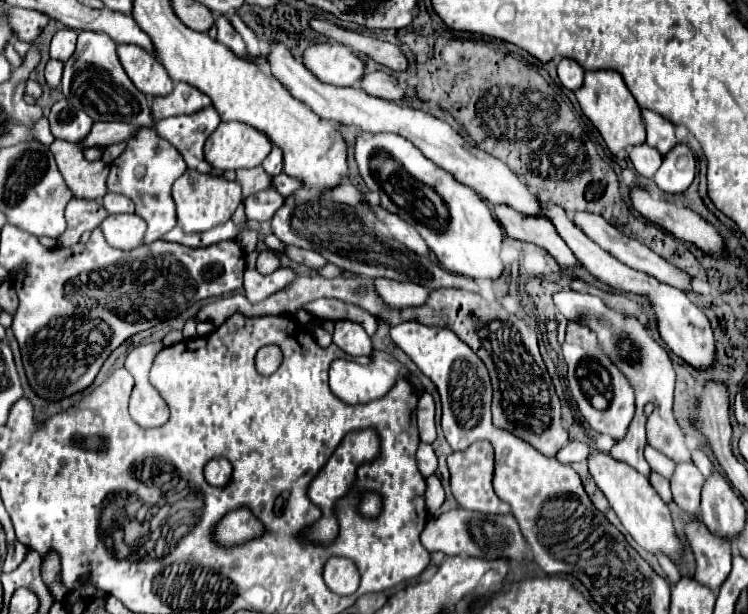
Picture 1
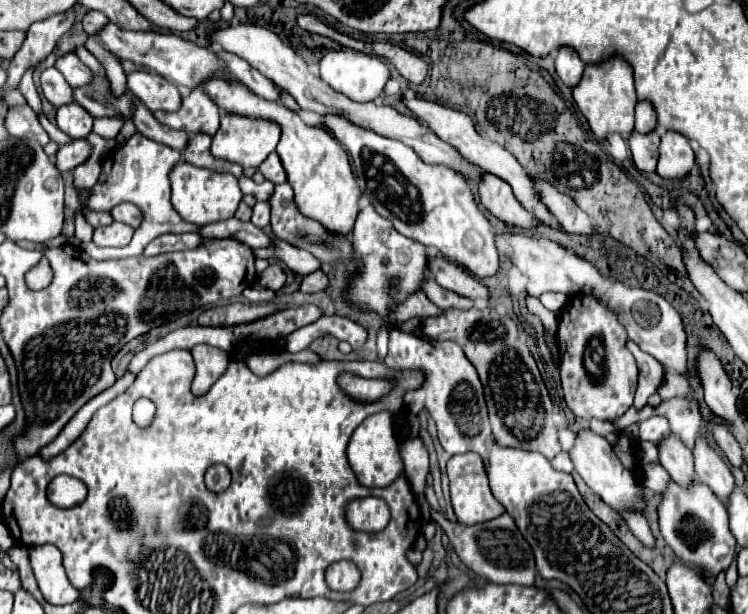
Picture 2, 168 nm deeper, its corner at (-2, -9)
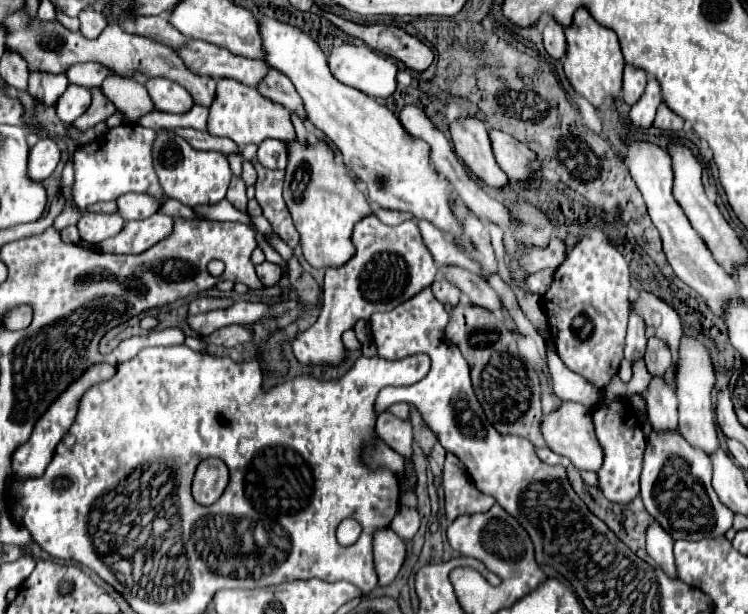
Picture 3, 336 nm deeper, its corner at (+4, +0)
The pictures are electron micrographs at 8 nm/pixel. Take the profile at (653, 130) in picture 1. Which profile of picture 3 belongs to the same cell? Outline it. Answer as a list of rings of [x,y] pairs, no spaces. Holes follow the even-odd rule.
[[[627,64],[625,72],[623,72],[623,100],[633,106],[645,92],[645,86],[647,86],[647,74],[639,68],[633,68]]]

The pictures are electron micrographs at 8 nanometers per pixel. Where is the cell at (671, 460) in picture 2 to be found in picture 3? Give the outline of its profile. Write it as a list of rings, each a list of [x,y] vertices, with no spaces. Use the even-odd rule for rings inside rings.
[[[663,378],[651,380],[645,392],[645,400],[647,400],[647,416],[655,432],[663,434],[663,432],[677,430],[677,416],[679,416],[677,396],[673,388],[669,388],[663,382]]]

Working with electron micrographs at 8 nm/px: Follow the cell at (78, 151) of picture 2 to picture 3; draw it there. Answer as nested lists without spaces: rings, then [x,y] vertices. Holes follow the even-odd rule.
[[[39,140],[29,150],[29,178],[45,180],[53,174],[61,160],[61,150],[53,140]]]

